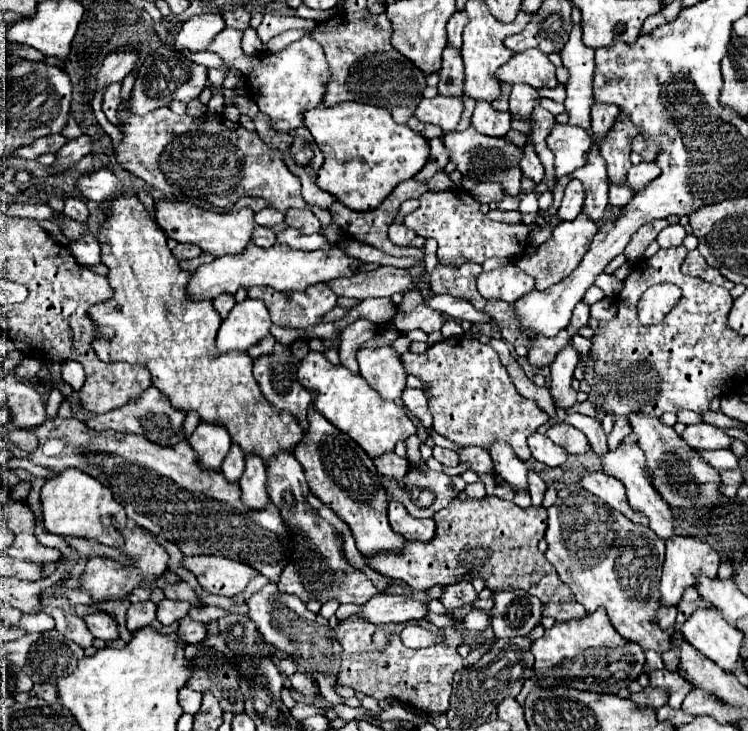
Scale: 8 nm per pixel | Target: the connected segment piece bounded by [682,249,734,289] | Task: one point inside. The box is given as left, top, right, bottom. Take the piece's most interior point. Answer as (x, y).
(694, 265)

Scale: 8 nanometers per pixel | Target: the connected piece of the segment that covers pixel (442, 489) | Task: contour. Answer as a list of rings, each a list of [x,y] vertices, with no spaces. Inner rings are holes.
[[[408,469],[408,473],[404,475],[404,483],[416,485],[416,487],[426,487],[426,489],[434,491],[436,501],[430,509],[426,509],[432,515],[438,513],[440,509],[444,509],[454,499],[454,493],[464,491],[464,487],[466,487],[462,477],[450,477],[440,471],[430,471],[430,469],[424,469],[424,471]]]

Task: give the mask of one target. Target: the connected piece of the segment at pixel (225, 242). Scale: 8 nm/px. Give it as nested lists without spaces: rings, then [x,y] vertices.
[[[158,199],[154,205],[156,221],[164,229],[164,233],[178,241],[178,243],[192,243],[198,245],[204,253],[212,253],[214,257],[222,255],[236,255],[246,249],[246,245],[252,241],[250,235],[254,231],[254,211],[248,207],[242,207],[240,211],[234,213],[218,213],[218,211],[208,211],[190,203],[176,203],[176,201],[166,201]]]

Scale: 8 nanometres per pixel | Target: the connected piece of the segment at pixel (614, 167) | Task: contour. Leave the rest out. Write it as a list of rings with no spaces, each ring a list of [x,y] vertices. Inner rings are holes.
[[[620,113],[608,135],[600,145],[600,153],[608,163],[608,179],[610,183],[622,185],[626,183],[626,173],[630,169],[630,151],[632,151],[632,137],[638,135],[640,129],[632,125],[628,113]]]

